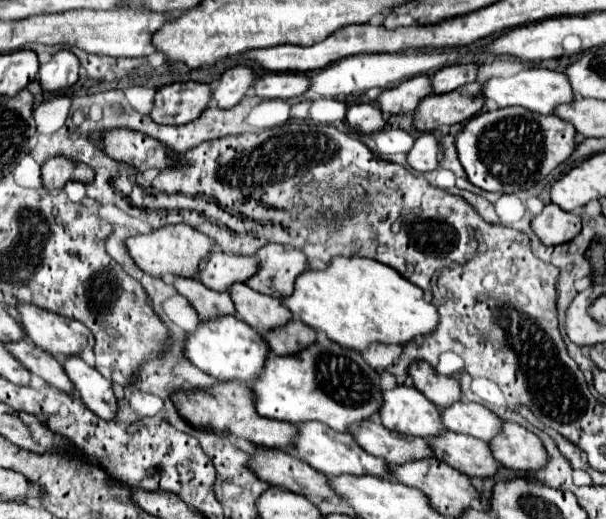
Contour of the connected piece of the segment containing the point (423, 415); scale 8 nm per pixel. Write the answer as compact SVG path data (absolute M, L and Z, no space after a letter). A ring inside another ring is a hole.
M407 385L383 391L379 419L391 431L421 439L433 439L445 431L437 405L433 405L415 387Z

